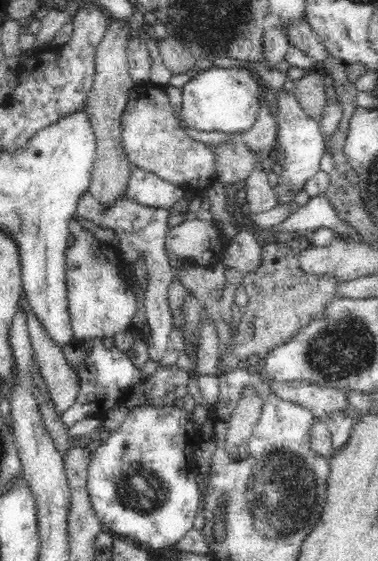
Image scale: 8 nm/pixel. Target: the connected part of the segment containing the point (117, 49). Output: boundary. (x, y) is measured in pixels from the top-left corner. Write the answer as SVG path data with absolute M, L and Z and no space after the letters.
M110 18L107 33L96 49L94 83L85 101L88 119L96 136L95 161L88 190L98 203L108 206L113 206L117 198L127 195L128 182L133 171L122 147L121 121L129 93L135 86L129 74L129 61L125 48L128 39L135 34L134 27L121 19Z

